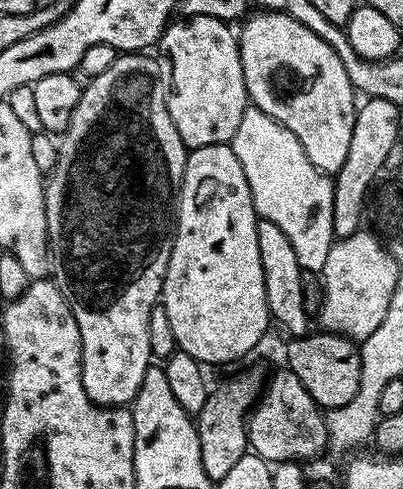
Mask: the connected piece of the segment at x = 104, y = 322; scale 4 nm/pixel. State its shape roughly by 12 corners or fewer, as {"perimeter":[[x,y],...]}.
{"perimeter":[[120,53],[44,183],[82,387],[154,358],[189,150],[170,73]]}

